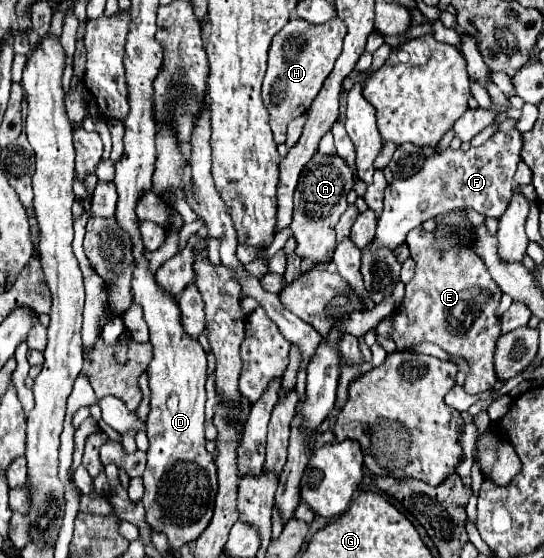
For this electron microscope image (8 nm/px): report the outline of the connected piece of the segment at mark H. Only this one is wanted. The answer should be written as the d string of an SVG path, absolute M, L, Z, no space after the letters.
M298 17L298 19L288 21L274 35L270 51L268 51L268 71L266 71L264 85L262 85L262 99L264 99L264 105L266 105L268 113L270 113L270 127L272 127L276 145L280 145L280 143L286 141L286 125L294 117L304 115L306 109L310 107L310 103L314 101L314 97L318 95L318 91L322 89L324 79L330 75L330 71L334 67L334 61L336 61L336 57L342 51L344 35L346 35L346 23L342 23L338 17L334 17L334 19L330 19L328 23L322 23L322 25L312 25L312 23L308 23L308 21L304 21L304 19Z

